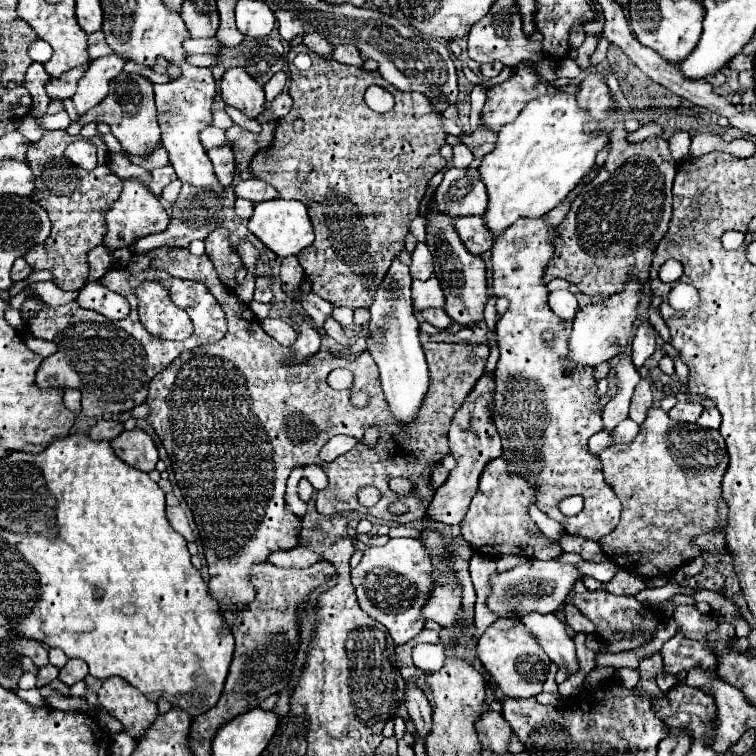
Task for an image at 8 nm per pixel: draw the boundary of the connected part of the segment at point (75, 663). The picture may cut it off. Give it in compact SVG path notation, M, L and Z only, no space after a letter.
M69 660L69 664L59 672L59 680L69 686L75 682L81 682L87 674L89 674L87 664L83 664L81 660Z

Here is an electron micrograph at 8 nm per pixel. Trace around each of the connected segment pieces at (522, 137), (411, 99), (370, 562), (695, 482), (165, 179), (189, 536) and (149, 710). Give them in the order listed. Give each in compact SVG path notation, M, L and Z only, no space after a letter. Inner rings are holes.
M557 90L553 96L547 94L539 100L531 100L517 116L517 122L501 128L495 150L487 154L479 166L489 196L483 220L493 238L517 218L541 218L561 204L579 180L591 172L597 152L609 144L611 128L615 122L625 120L625 112L607 110L601 124L603 130L593 134L583 132L587 118L587 112L577 106L575 94Z
M303 44L291 48L287 54L287 66L291 76L289 94L293 98L293 108L277 122L271 148L257 152L249 168L259 180L275 186L283 198L299 200L307 206L315 228L315 240L309 248L299 252L297 258L313 292L323 300L329 300L333 306L347 306L353 310L369 308L393 258L399 256L405 246L409 222L419 212L429 178L445 168L445 158L439 154L439 148L445 144L445 130L441 128L443 114L433 110L427 96L419 92L401 92L387 84L379 72L367 72L357 66L323 60L317 54L311 54L311 50ZM299 52L309 54L313 60L311 68L305 72L293 66L293 58ZM373 84L383 86L393 94L395 108L391 112L377 114L365 104L363 94ZM297 118L305 122L303 132L299 134L293 132L293 120Z
M391 538L385 546L371 546L363 552L359 566L351 570L351 580L361 608L381 622L391 634L393 642L401 646L413 640L425 628L427 620L423 618L421 608L427 604L431 588L435 586L431 574L433 562L423 542L415 538Z
M649 408L637 438L631 444L617 444L603 450L599 458L603 462L605 480L613 486L623 504L619 526L609 536L599 540L599 546L609 560L613 560L619 568L647 580L655 576L671 576L677 568L685 566L685 560L689 562L705 552L705 548L697 546L693 538L721 526L717 510L721 480L729 466L727 446L719 430L703 430L699 424L673 422L665 410Z
M169 164L169 166L163 166L163 168L153 170L153 172L151 172L151 176L153 176L153 180L151 180L151 186L147 186L147 190L149 190L149 192L153 192L153 196L157 196L157 198L161 196L163 188L165 188L167 184L171 184L173 180L177 180L175 170L171 168L171 164Z
M167 506L167 520L169 520L169 524L173 526L173 530L177 530L179 534L185 536L187 542L193 542L193 540L195 540L195 538L193 538L193 532L191 532L191 528L189 528L187 516L185 516L185 512L183 512L181 506Z
M113 676L111 680L105 680L101 690L97 692L99 704L117 718L123 728L133 736L135 740L143 738L143 732L155 722L159 716L157 704L147 700L137 688L131 688L123 678Z

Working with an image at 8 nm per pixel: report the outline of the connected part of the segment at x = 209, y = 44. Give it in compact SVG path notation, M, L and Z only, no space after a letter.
M215 36L213 38L189 38L185 40L183 46L187 48L189 54L219 54L221 50L221 44Z

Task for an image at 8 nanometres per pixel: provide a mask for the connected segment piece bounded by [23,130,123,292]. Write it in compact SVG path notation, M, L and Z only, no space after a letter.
M64 130L47 131L39 142L31 144L27 150L27 164L35 176L35 190L31 192L31 200L47 210L53 222L53 230L43 244L31 248L23 258L35 272L49 270L53 284L67 292L77 292L85 286L89 276L87 254L95 246L103 244L105 212L111 210L123 188L121 178L107 168L109 150L98 136L91 138L97 147L97 168L93 172L73 168L73 162L67 160L63 152L70 143L80 139L81 136L71 136Z

